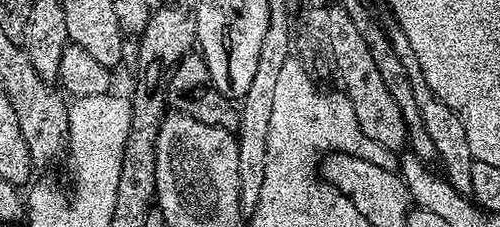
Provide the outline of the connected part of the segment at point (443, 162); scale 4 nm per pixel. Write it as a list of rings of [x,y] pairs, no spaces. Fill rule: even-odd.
[[[387,18],[382,21],[382,25],[383,29],[387,31],[387,37],[397,58],[401,58],[401,66],[405,66],[405,74],[409,74],[413,95],[421,110],[421,122],[425,122],[425,130],[433,142],[434,155],[439,156],[439,164],[443,167],[442,175],[451,184],[469,186],[475,155],[473,150],[469,150],[469,138],[465,138],[465,126],[461,126],[461,118],[457,118],[457,114],[453,110],[449,110],[449,106],[445,106],[445,102],[438,100],[433,94],[433,90],[429,90],[429,82],[425,82],[421,64],[417,62],[417,54],[413,54],[413,46],[409,46],[409,38],[405,38],[405,32],[401,30],[397,21],[394,18]]]

